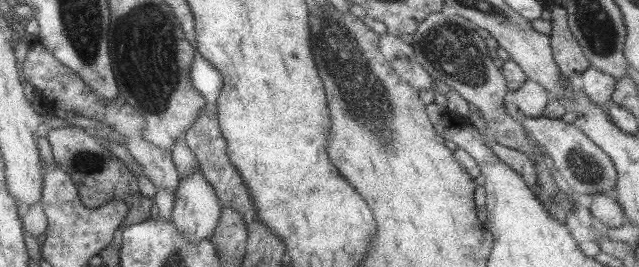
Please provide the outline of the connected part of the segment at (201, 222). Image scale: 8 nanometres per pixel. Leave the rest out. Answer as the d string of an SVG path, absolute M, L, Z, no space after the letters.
M193 169L191 173L181 178L173 194L175 197L170 220L181 235L192 244L201 238L210 240L213 228L219 221L222 205L219 204L212 185L202 176L201 170Z

